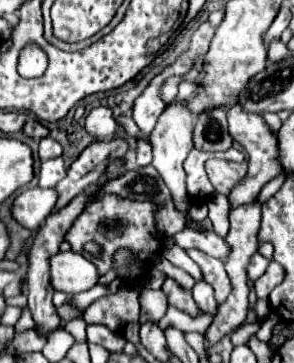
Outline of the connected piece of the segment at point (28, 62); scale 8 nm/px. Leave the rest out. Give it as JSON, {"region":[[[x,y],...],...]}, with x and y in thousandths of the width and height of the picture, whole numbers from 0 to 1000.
{"region":[[[95,121],[75,143],[68,143],[68,171],[61,171],[61,198],[75,209],[116,215],[116,209],[143,209],[143,198],[156,193],[156,149],[116,127]]]}

